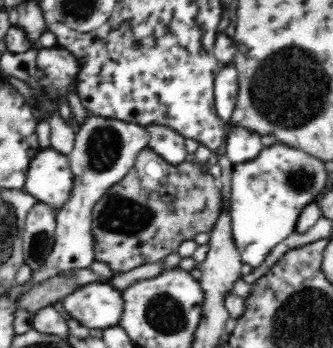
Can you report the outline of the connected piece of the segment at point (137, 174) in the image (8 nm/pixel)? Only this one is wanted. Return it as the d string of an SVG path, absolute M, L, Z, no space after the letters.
M143 149L127 171L127 174L111 185L92 208L91 234L94 261L108 265L122 273L144 264L153 267L170 254L178 252L184 240L194 240L200 232L210 232L221 214L220 184L199 165L185 161L171 166L151 149Z

